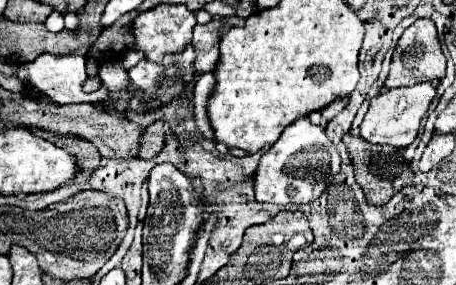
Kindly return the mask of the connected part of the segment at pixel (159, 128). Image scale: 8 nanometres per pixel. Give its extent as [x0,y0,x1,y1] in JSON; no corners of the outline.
[140,122,166,160]

